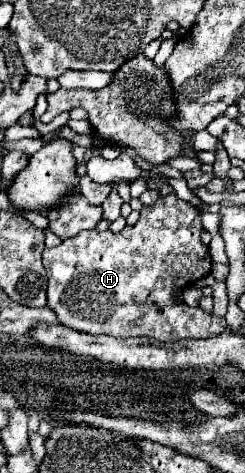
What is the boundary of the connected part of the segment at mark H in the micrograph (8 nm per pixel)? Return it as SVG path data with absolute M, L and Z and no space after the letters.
M175 194L159 198L151 206L141 208L141 218L135 226L125 226L121 232L83 230L79 236L63 240L57 248L43 250L43 264L47 270L47 304L59 316L59 322L85 332L107 334L113 338L145 336L159 342L185 340L185 338L211 338L227 330L225 318L177 304L173 294L185 286L195 284L211 272L209 248L201 242L201 214L189 202L179 200Z

